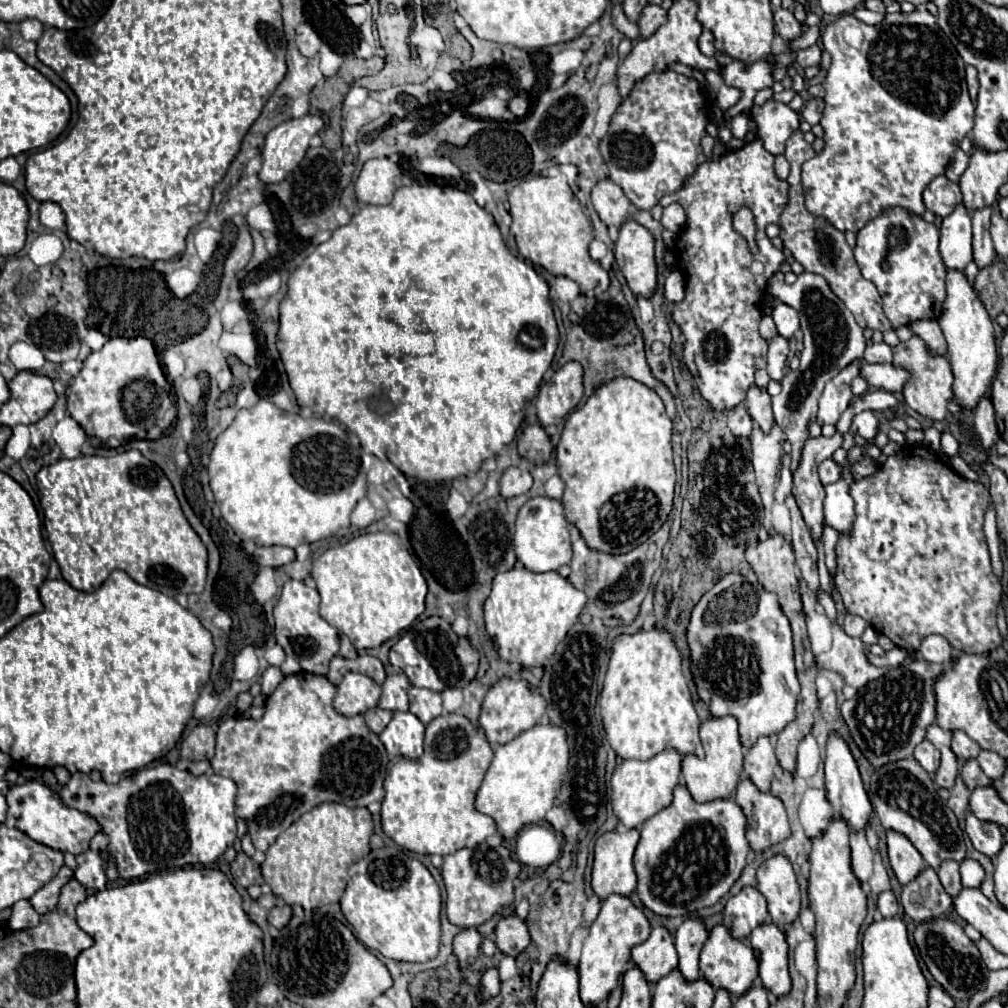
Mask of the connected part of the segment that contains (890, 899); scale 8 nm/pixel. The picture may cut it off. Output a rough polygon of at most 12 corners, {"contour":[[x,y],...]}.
{"contour":[[891,890],[879,894],[877,908],[883,916],[895,916],[899,902]]}

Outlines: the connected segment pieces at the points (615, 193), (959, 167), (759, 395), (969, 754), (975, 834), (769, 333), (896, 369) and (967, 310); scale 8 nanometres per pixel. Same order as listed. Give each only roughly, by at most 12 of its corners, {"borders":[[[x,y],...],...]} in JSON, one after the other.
{"borders":[[[609,178],[591,190],[605,226],[621,226],[629,200]],[[963,150],[947,164],[945,176],[959,182],[969,166],[969,156]],[[753,384],[743,404],[751,418],[769,432],[771,396]],[[953,732],[951,750],[965,762],[977,758],[979,744],[965,732]],[[967,814],[965,832],[975,850],[991,860],[1003,840],[997,824]],[[769,314],[763,316],[759,332],[765,340],[777,334],[775,322]],[[895,362],[863,364],[869,386],[901,392],[911,378]],[[947,270],[939,326],[953,392],[973,408],[997,370],[993,322],[965,272]]]}

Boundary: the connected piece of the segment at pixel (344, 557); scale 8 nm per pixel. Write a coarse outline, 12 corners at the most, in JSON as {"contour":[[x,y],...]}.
{"contour":[[363,534],[313,562],[321,616],[357,650],[425,610],[397,534]]}

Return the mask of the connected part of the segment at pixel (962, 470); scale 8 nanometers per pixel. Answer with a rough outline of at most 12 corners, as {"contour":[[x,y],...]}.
{"contour":[[957,455],[950,466],[964,478],[978,481],[977,473]]}

